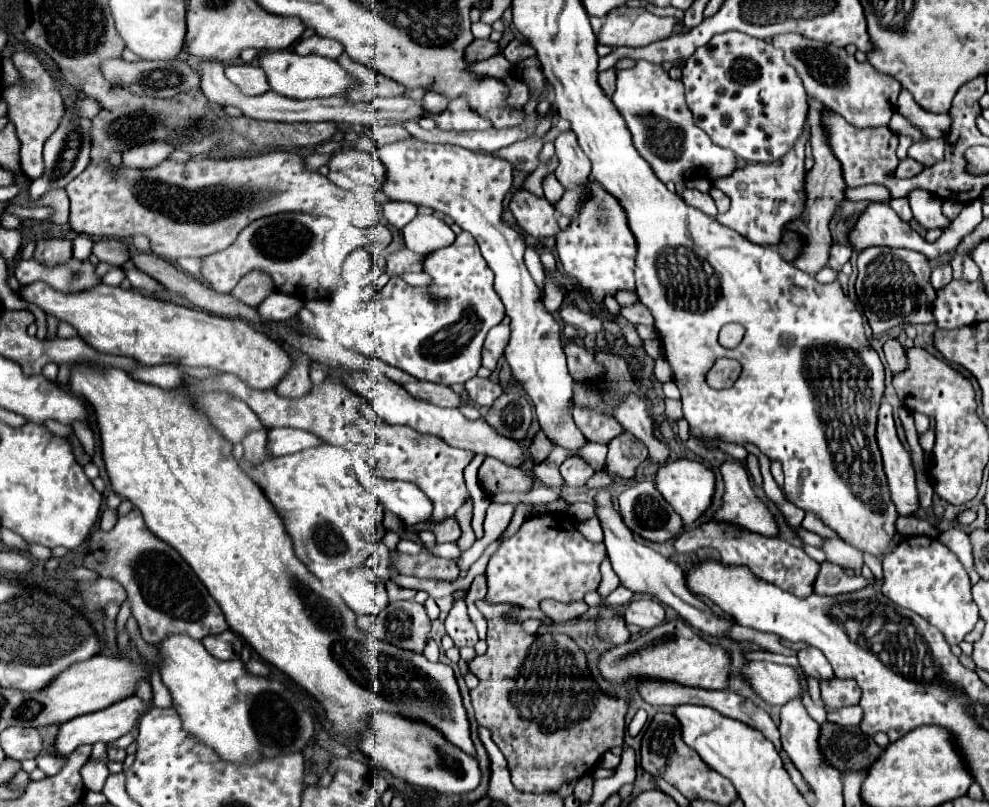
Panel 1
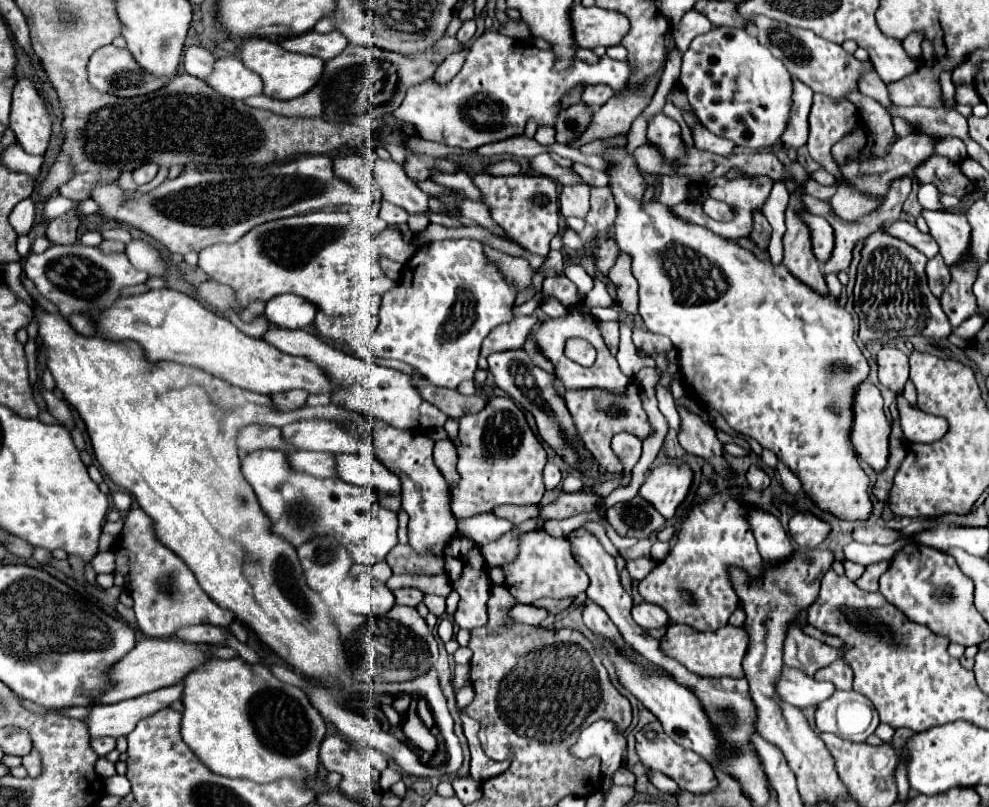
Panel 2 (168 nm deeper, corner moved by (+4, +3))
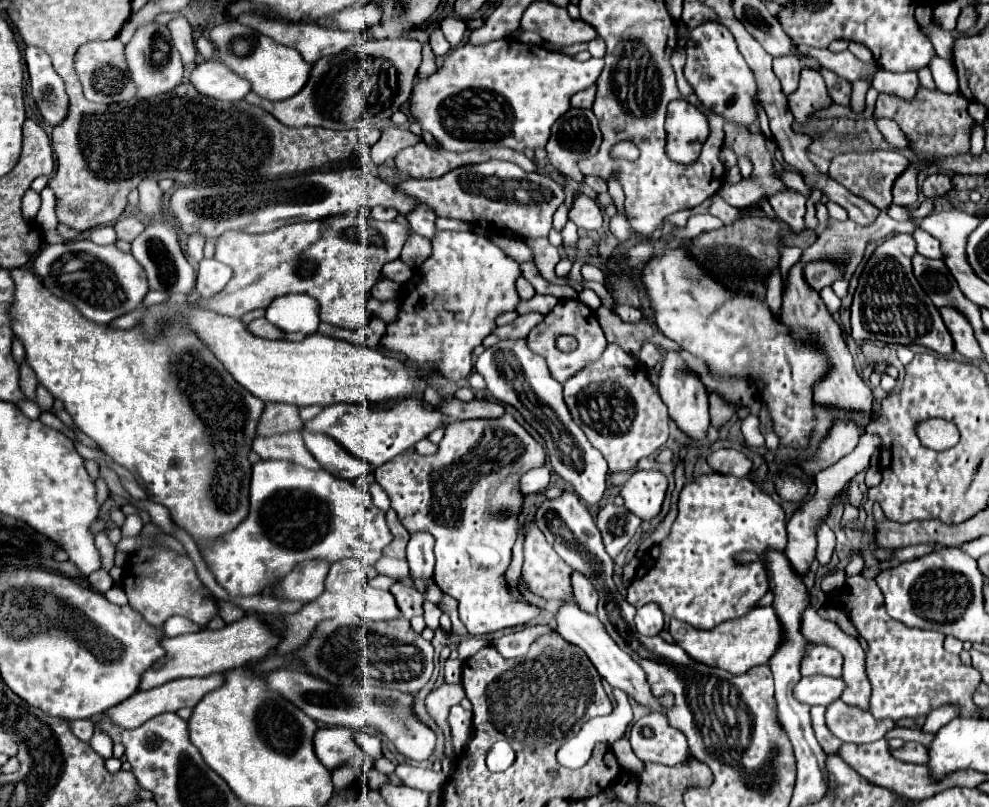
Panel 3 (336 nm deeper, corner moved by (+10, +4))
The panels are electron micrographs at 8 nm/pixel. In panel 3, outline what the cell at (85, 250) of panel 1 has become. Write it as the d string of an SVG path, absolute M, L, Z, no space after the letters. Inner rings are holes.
M108 224L108 226L98 226L90 232L90 240L94 244L114 244L116 242L116 234L114 234L114 228Z

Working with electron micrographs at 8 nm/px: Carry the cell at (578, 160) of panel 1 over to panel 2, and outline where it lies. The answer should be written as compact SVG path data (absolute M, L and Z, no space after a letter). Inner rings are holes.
M586 185L562 187L560 191L560 211L564 217L580 217L584 219L590 211L590 189Z

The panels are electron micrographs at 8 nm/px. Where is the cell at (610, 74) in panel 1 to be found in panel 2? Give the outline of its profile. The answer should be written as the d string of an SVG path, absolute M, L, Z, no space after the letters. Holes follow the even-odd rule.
M590 85L582 91L582 101L594 109L602 107L610 97L614 95L614 91L608 85Z

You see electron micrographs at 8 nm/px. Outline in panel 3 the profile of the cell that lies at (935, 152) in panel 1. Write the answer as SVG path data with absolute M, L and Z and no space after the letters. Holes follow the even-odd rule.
M932 174L924 180L924 186L922 186L924 196L946 196L952 190L954 190L952 178L946 174Z

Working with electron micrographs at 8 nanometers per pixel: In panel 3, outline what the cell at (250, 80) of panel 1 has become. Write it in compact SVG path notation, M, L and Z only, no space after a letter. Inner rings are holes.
M206 60L198 64L190 74L190 82L200 94L228 102L242 100L250 92L250 82L230 72L230 68L226 68L220 60Z

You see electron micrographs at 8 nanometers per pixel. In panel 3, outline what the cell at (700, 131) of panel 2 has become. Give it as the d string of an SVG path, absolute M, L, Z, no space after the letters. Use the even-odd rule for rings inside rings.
M724 144L722 152L720 152L720 160L722 160L726 170L730 170L730 168L734 168L738 164L738 156L736 156L736 152L728 144Z

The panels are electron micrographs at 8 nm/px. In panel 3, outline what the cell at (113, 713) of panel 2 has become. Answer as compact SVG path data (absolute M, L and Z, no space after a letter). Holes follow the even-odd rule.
M212 674L212 676L206 676L206 678L180 678L180 680L172 680L172 682L166 682L164 686L132 694L126 702L120 702L114 708L108 708L104 712L104 716L110 718L110 722L120 726L120 728L128 728L128 730L130 728L138 728L146 720L150 720L150 718L154 718L154 716L158 716L162 712L176 712L182 706L194 708L194 704L198 704L198 700L204 694L212 692L218 686L222 686L222 674Z

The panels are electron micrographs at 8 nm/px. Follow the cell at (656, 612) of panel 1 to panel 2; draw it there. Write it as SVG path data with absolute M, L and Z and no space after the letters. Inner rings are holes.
M652 603L634 605L632 617L644 629L660 629L668 625L668 613L660 605L652 605Z

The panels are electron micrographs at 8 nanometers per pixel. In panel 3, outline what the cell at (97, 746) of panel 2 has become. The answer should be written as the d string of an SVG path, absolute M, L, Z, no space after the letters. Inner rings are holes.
M74 720L74 722L70 722L70 728L72 728L72 732L74 732L74 736L78 738L78 740L82 740L82 742L90 742L90 738L92 738L92 734L94 734L94 724L90 722L90 720Z

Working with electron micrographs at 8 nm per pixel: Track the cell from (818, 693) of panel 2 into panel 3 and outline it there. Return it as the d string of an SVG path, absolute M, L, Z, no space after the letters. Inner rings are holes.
M810 676L802 678L794 688L794 698L808 706L828 706L836 698L840 698L846 688L844 680L828 678L828 676Z

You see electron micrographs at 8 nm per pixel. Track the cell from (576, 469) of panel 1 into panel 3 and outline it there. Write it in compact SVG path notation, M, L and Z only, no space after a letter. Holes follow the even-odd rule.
M546 466L528 470L528 472L522 476L522 480L520 480L522 494L534 494L534 492L546 490L548 484L550 484L550 470L548 470Z

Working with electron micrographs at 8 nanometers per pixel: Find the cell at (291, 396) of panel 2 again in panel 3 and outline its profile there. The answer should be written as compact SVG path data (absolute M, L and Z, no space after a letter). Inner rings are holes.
M268 402L258 424L258 434L272 436L272 434L284 434L284 432L300 430L300 428L302 428L302 420L294 404Z

